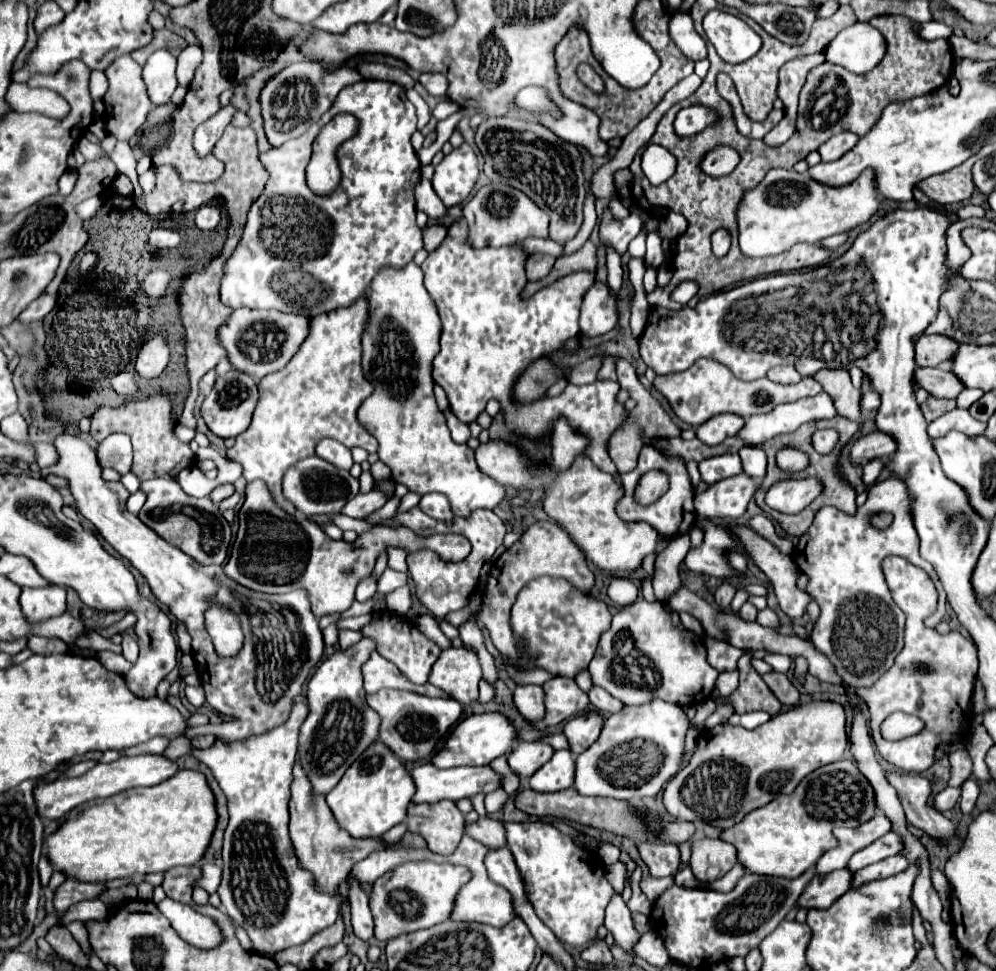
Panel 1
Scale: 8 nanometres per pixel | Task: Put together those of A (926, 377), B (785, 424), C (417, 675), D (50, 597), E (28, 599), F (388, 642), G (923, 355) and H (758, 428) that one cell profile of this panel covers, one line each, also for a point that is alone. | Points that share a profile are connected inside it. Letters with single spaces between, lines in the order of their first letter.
A
B H
C F
D E
G

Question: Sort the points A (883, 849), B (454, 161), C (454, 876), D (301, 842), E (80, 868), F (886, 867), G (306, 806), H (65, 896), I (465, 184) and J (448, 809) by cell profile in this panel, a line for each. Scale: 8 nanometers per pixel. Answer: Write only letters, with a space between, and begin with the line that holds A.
A
B I
C
D G
E
F
H
J

